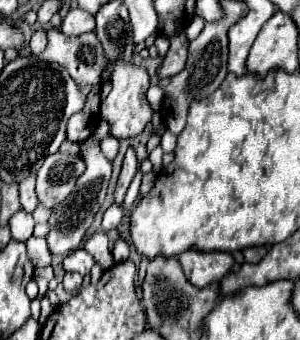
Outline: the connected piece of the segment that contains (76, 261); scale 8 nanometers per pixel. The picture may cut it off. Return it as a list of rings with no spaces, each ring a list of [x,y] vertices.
[[[78,249],[78,251],[70,253],[70,255],[64,259],[64,265],[62,265],[62,267],[64,267],[66,273],[76,271],[76,273],[80,273],[80,275],[88,275],[90,269],[94,267],[94,259],[92,259],[84,249]]]

